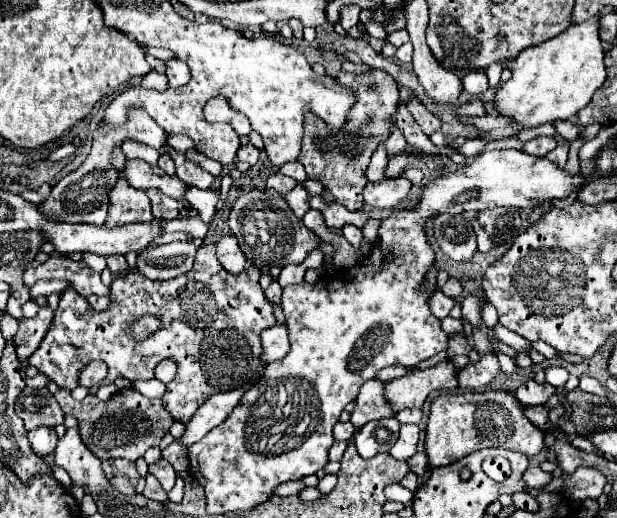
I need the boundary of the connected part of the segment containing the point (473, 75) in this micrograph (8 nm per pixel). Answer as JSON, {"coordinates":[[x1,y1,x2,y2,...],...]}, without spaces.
{"coordinates":[[483,69,479,71,471,71,463,77,463,89,471,95,481,95,489,89,489,83,487,83,487,75]]}

